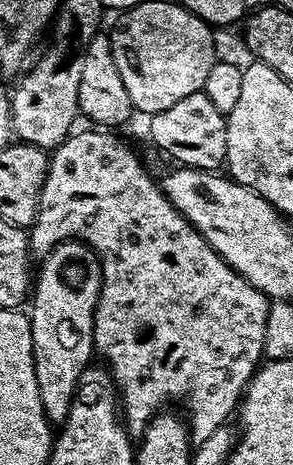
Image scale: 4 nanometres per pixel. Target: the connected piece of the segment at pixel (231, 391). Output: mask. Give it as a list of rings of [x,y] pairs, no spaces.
[[[106,130],[90,131],[94,132],[75,131],[67,136],[60,147],[53,149],[49,157],[50,168],[46,171],[46,181],[40,194],[38,213],[34,224],[28,229],[30,251],[35,257],[44,258],[57,244],[62,244],[65,240],[81,240],[94,251],[102,267],[104,285],[104,294],[98,297],[98,305],[94,311],[94,350],[99,357],[102,355],[101,363],[105,365],[114,380],[115,389],[120,397],[120,415],[127,432],[131,437],[141,437],[151,420],[175,400],[176,403],[186,407],[190,443],[197,446],[200,442],[206,441],[216,430],[227,427],[229,420],[226,419],[229,416],[231,419],[235,415],[242,393],[246,391],[247,384],[263,363],[264,334],[268,326],[272,301],[260,290],[256,290],[256,286],[248,283],[236,270],[232,270],[228,262],[224,262],[224,258],[220,258],[216,250],[212,250],[212,246],[208,246],[206,239],[190,225],[188,218],[184,218],[184,214],[180,214],[180,210],[172,206],[170,199],[162,192],[161,183],[150,177],[150,172],[142,165],[141,158],[124,141],[117,140],[114,134]]]

